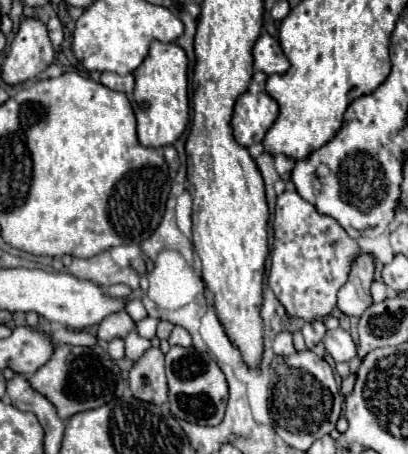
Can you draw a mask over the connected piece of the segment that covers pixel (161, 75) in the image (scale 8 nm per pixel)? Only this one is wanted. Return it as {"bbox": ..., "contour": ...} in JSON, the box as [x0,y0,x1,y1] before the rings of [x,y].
{"bbox":[133,40,189,148],"contour":[[[155,40],[149,48],[149,56],[133,72],[135,94],[133,112],[137,116],[137,136],[143,146],[163,148],[173,144],[187,128],[189,122],[189,98],[187,98],[187,56],[175,42],[163,44]]]}

